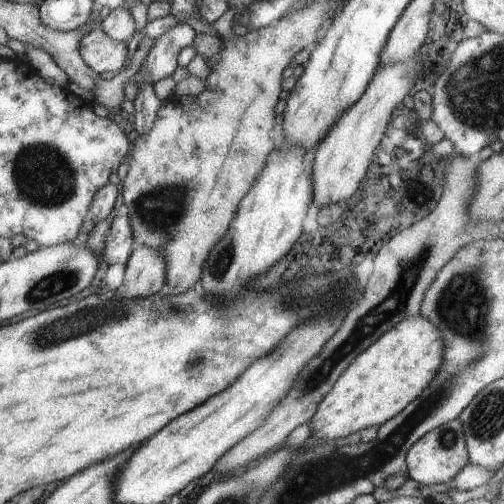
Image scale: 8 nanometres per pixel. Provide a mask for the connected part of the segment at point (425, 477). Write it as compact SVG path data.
M459 418L451 420L419 438L406 453L405 461L408 478L413 478L420 485L450 483L469 463L461 420Z

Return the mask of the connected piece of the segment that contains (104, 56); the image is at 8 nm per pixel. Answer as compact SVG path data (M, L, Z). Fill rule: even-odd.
M92 29L79 40L82 60L99 75L122 70L128 58L127 44L112 40L102 29Z

